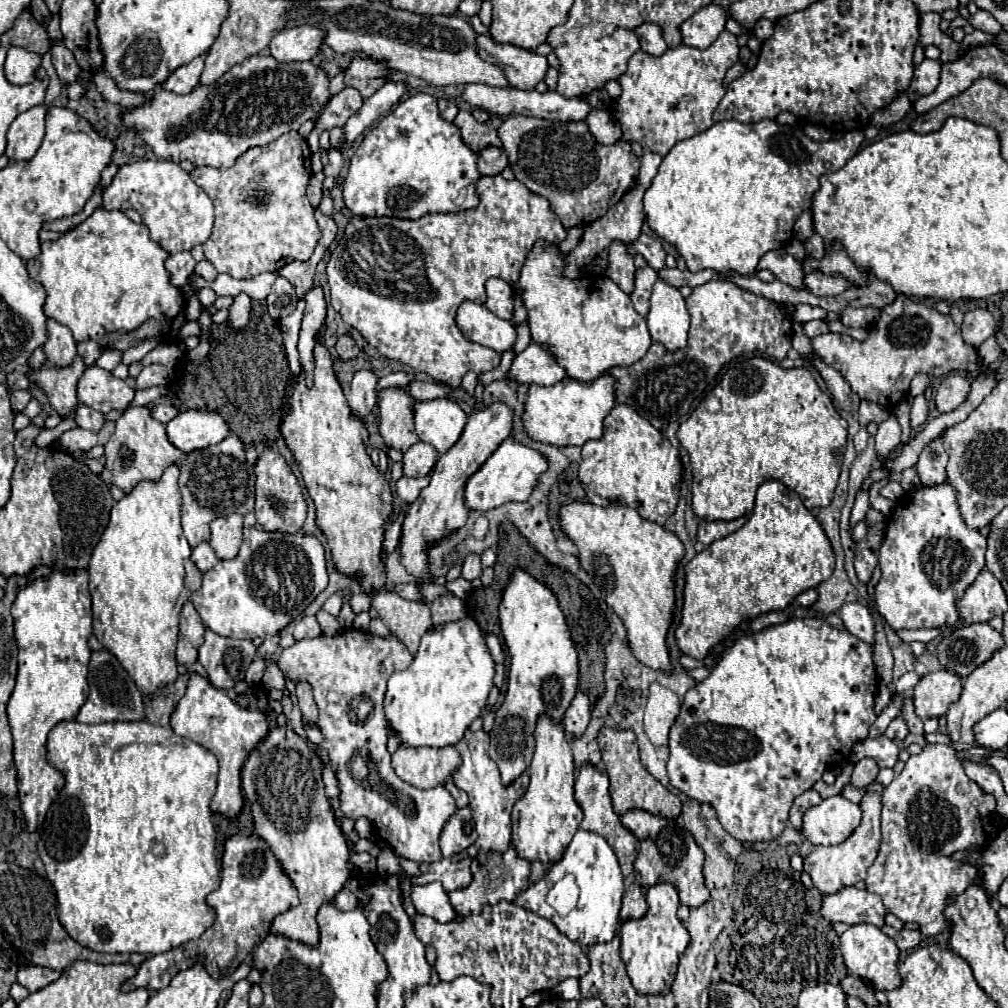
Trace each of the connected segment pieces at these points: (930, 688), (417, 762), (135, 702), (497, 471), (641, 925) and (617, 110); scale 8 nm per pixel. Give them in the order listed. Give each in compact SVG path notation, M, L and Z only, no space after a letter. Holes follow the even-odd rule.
M939 670L925 674L913 690L915 714L919 718L941 718L947 714L949 704L957 702L963 690L963 680L949 672Z
M399 746L393 754L395 774L415 788L433 788L443 784L461 764L461 756L453 746L445 748L407 748Z
M99 650L91 654L89 662L89 698L81 706L77 714L77 722L93 724L93 722L111 722L111 720L145 720L145 700L143 694L137 690L135 682L123 670L119 660L107 652Z
M507 438L477 470L477 474L469 478L465 486L465 502L471 510L481 510L481 512L497 508L505 502L527 502L539 482L539 476L547 468L549 462L541 452L517 442L515 438Z
M659 882L647 890L649 910L641 920L627 920L621 926L621 958L639 994L667 994L677 972L677 960L689 944L689 934L677 918L679 894L673 884Z
M723 30L719 38L705 50L693 46L677 46L663 56L653 58L637 52L629 58L627 72L619 78L623 94L613 100L611 112L621 124L625 142L639 142L645 152L665 156L677 142L705 132L713 126L713 112L725 96L725 72L739 60L737 36ZM647 132L651 136L647 136Z

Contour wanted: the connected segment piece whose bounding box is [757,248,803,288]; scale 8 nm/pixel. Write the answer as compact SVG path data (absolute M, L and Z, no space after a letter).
M783 248L781 250L771 250L761 258L757 270L771 270L777 280L793 286L793 288L803 288L803 272L801 272L801 262L795 260L791 254L787 254Z

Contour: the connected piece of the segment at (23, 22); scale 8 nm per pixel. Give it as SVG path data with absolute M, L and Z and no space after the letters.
M25 10L15 26L7 32L11 36L9 44L11 46L23 46L27 50L39 50L39 54L45 54L49 48L49 36L47 30L43 28L41 22L37 22L33 18L33 14L29 10Z

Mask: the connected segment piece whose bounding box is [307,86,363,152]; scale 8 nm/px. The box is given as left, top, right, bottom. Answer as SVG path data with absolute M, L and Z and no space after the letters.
M347 86L339 94L335 94L327 102L327 106L319 114L319 118L315 120L315 128L307 138L311 152L319 150L319 136L323 130L331 130L335 126L345 126L345 122L361 108L361 104L363 104L363 96L353 86Z

